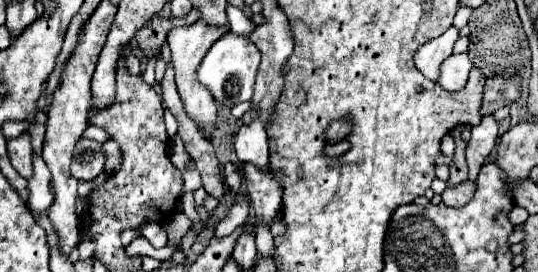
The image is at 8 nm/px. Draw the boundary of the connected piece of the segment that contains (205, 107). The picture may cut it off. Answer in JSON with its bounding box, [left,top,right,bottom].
[167,21,223,139]

